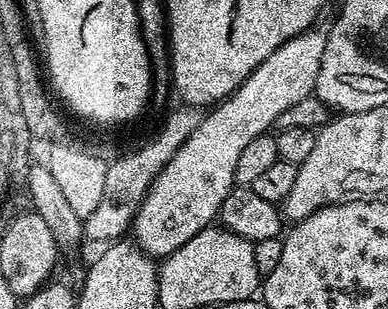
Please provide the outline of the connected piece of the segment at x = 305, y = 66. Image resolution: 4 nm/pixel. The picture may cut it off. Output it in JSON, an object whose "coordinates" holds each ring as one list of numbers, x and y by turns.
{"coordinates":[[313,27,307,33,300,33,290,39,274,55,270,55,262,64,237,87,231,97,225,97,211,110,208,118,201,120,196,130,178,147,176,154,164,165,152,186,144,194,144,201,132,219,130,233,135,244,139,245,149,257,163,259,169,257,182,243,186,243,203,229,209,228,217,220,220,204,227,199,234,188,238,158,242,155,242,147,247,147,254,139,269,132,275,126,278,115,282,111,290,111,294,103,302,103,302,99,313,96,316,92,318,71,322,67,322,55,328,42,327,32,320,27]]}

